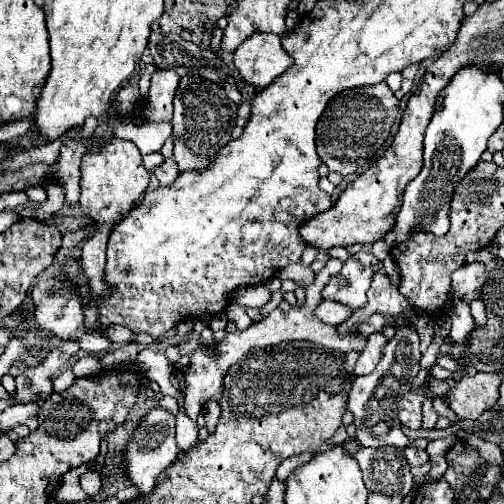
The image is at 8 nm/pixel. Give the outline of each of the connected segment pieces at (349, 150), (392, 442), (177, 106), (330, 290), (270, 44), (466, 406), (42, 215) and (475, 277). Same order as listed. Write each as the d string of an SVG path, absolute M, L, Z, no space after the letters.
M386 82L336 94L316 124L316 148L320 160L342 176L356 172L360 174L366 170L378 158L380 148L390 136L390 128L400 108L398 104L400 100L394 96Z
M404 324L396 330L394 338L388 340L382 362L376 366L376 370L368 376L356 376L352 382L352 390L348 394L348 410L356 416L356 440L362 446L404 448L410 444L410 440L400 430L398 402L400 396L404 396L404 392L412 388L412 380L418 376L418 370L420 370L420 338L412 324Z
M184 76L180 80L180 86L174 96L174 160L178 164L178 172L190 172L190 170L204 170L208 168L220 148L224 148L232 140L232 128L236 126L236 114L238 104L228 100L226 92L212 84L210 80L204 80L200 76Z
M346 260L340 274L334 276L322 290L324 300L334 300L350 310L366 304L366 292L372 282L372 268L364 268L358 260Z
M256 32L236 48L234 66L246 82L260 90L284 74L292 66L292 58L282 48L280 36Z
M478 372L462 378L450 390L450 408L458 414L458 418L476 420L484 410L496 404L500 382L500 376L492 372Z
M44 184L44 190L48 194L48 200L44 206L36 206L38 220L46 220L46 218L56 216L56 212L64 204L64 188L60 188L60 184Z
M472 262L472 264L460 266L456 272L452 272L452 284L450 284L452 302L462 300L464 294L480 290L484 280L486 280L486 268L482 262Z

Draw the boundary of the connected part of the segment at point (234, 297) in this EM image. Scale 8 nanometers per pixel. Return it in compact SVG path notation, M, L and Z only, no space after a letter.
M262 284L260 286L248 286L248 288L236 288L228 295L230 304L243 307L260 308L271 299L271 293Z

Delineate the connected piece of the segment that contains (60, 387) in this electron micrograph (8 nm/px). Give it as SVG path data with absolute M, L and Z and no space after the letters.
M62 370L60 376L54 380L54 392L63 392L64 388L68 388L72 382L76 380L76 376L70 372L70 370Z

